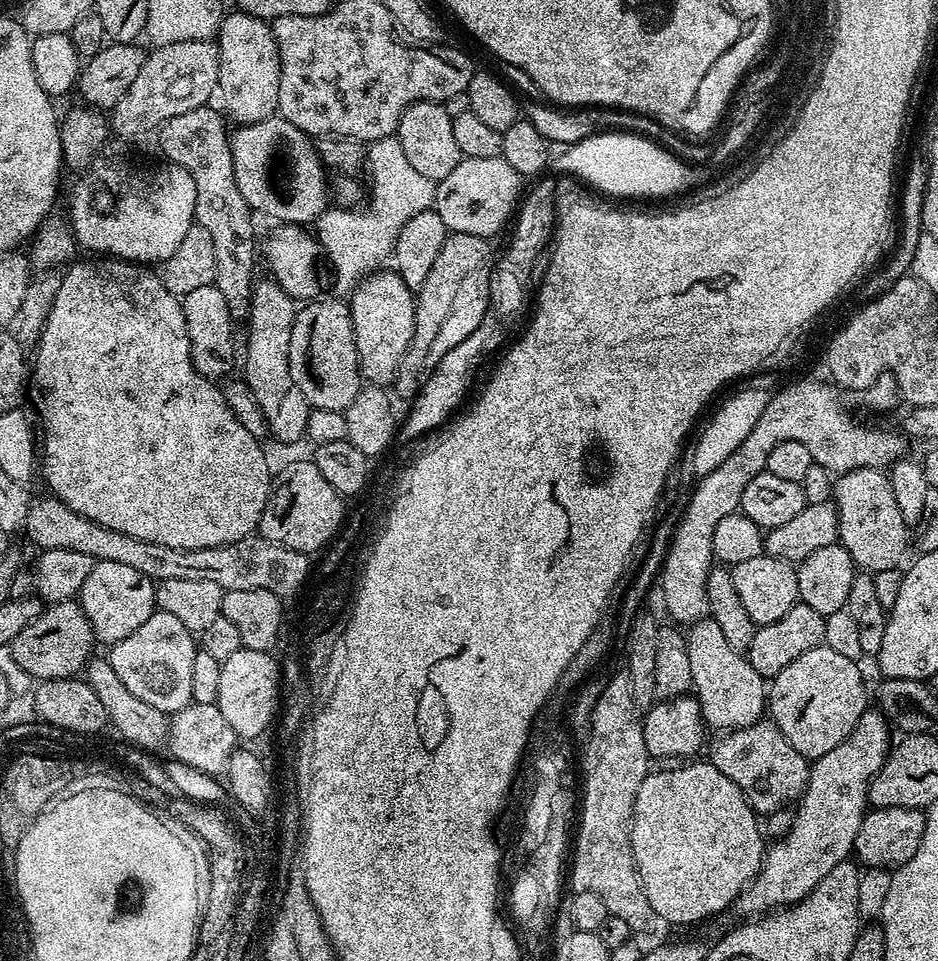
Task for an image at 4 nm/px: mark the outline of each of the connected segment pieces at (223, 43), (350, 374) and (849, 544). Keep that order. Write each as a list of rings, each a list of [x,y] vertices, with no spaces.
[[[239,10],[229,11],[224,21],[220,24],[218,33],[220,45],[220,82],[218,96],[224,99],[223,111],[236,119],[237,125],[262,122],[268,116],[277,115],[278,106],[278,82],[280,81],[280,55],[276,39],[272,33],[272,25],[269,21],[259,20],[250,14]]]
[[[313,299],[297,311],[294,318],[294,330],[290,330],[290,374],[294,382],[298,382],[298,390],[302,390],[306,402],[312,408],[345,413],[348,411],[350,402],[358,398],[362,387],[358,346],[354,342],[352,310],[345,301],[343,304],[340,300],[324,299]]]
[[[859,468],[843,473],[834,484],[834,503],[840,527],[839,543],[850,554],[857,569],[875,573],[897,567],[900,559],[910,552],[908,525],[898,510],[894,490],[890,490],[887,471]]]

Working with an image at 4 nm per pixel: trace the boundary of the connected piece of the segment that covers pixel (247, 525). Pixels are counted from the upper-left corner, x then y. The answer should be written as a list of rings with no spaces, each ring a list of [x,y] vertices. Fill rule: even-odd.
[[[115,258],[88,259],[92,260],[77,259],[67,269],[69,272],[65,271],[63,273],[62,286],[58,286],[58,298],[54,298],[54,306],[50,306],[50,314],[46,318],[44,333],[34,349],[34,355],[36,355],[36,384],[40,387],[40,424],[44,427],[42,470],[44,466],[44,480],[52,487],[52,490],[50,490],[51,495],[59,497],[61,502],[65,503],[70,510],[76,511],[78,515],[85,516],[111,531],[118,531],[123,535],[129,535],[131,538],[141,539],[142,542],[157,543],[158,546],[174,547],[178,550],[204,550],[207,547],[226,546],[227,544],[235,544],[239,539],[253,535],[259,529],[260,519],[266,510],[268,495],[272,492],[274,472],[273,469],[268,469],[268,460],[264,457],[263,450],[260,449],[261,441],[254,434],[250,434],[250,430],[246,430],[246,426],[242,426],[242,422],[238,422],[238,418],[234,418],[234,414],[226,406],[226,398],[223,391],[217,385],[215,388],[212,385],[215,383],[209,377],[202,375],[194,366],[192,361],[192,339],[186,330],[186,318],[184,317],[184,305],[181,297],[170,294],[170,290],[166,290],[166,286],[162,286],[159,275],[151,267],[143,264],[133,264],[131,260],[117,260]]]

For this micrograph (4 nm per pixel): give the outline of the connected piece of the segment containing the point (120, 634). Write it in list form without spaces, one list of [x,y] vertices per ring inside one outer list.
[[[97,560],[93,563],[90,574],[86,574],[86,582],[82,582],[78,603],[86,614],[97,641],[101,645],[104,643],[105,646],[111,646],[122,642],[122,638],[130,638],[130,634],[134,634],[134,630],[138,630],[138,626],[142,626],[142,622],[146,622],[146,618],[150,618],[150,614],[157,611],[156,584],[146,574],[138,573],[125,563]]]

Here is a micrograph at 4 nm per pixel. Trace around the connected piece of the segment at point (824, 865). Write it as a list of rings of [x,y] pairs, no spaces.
[[[865,709],[850,735],[811,763],[807,786],[794,810],[791,830],[765,851],[760,872],[736,900],[734,912],[744,916],[740,918],[759,918],[770,911],[796,904],[830,874],[834,866],[851,857],[858,830],[868,811],[869,783],[884,765],[892,746],[890,731],[882,712]]]

